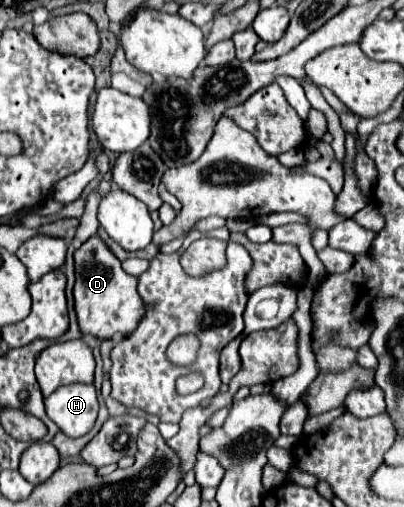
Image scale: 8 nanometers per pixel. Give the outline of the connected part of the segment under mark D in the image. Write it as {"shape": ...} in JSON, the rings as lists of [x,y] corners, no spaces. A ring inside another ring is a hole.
{"shape":[[[93,235],[75,251],[75,311],[79,329],[85,335],[109,339],[115,335],[129,335],[143,317],[143,301],[137,293],[137,277],[127,275],[121,269],[121,261],[107,247],[107,243]]]}

